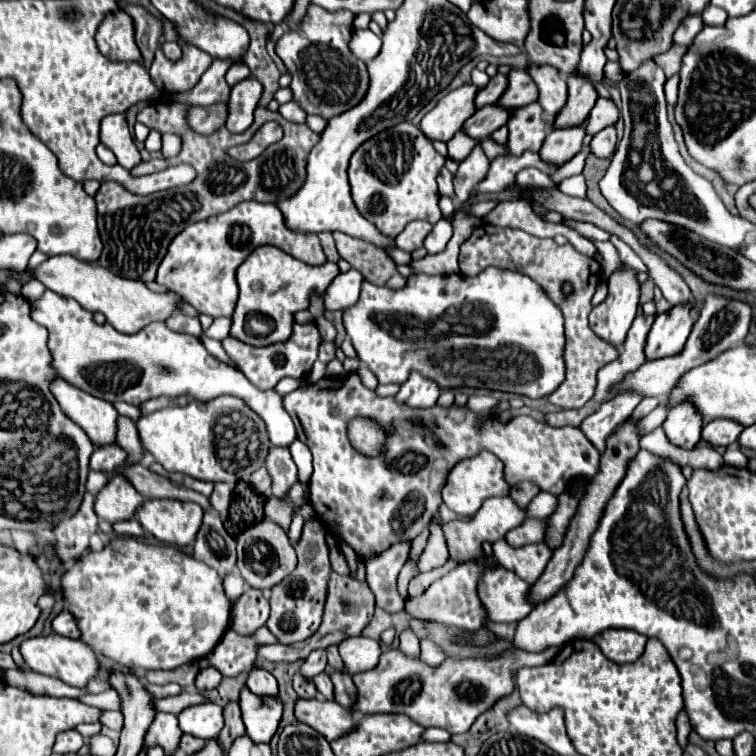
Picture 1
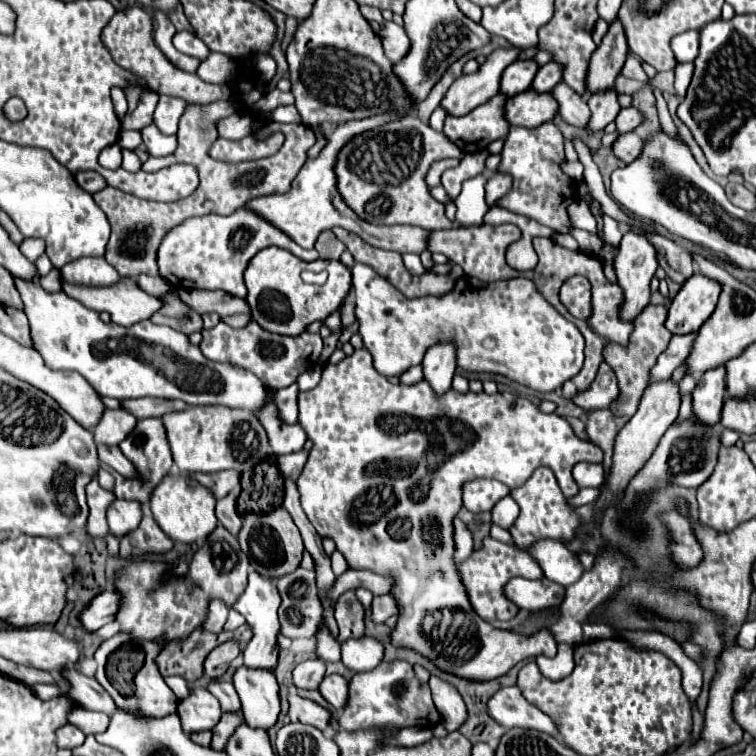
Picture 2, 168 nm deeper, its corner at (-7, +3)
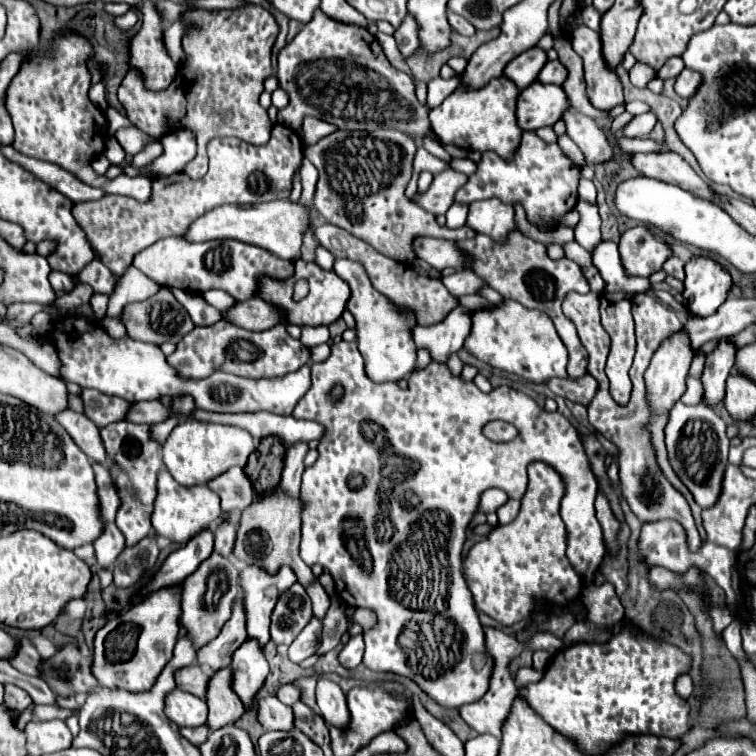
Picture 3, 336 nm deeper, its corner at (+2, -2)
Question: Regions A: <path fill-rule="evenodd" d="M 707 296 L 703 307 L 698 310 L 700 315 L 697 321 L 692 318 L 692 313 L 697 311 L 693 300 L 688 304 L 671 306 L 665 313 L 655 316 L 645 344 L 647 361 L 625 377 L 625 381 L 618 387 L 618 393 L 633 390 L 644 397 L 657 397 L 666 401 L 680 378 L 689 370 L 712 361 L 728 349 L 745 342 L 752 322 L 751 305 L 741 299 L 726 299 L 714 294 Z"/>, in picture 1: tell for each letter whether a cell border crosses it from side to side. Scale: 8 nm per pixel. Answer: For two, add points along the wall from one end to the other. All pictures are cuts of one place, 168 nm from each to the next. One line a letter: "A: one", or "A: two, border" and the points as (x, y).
A: two, border (695, 321), (682, 349), (668, 356), (647, 360)

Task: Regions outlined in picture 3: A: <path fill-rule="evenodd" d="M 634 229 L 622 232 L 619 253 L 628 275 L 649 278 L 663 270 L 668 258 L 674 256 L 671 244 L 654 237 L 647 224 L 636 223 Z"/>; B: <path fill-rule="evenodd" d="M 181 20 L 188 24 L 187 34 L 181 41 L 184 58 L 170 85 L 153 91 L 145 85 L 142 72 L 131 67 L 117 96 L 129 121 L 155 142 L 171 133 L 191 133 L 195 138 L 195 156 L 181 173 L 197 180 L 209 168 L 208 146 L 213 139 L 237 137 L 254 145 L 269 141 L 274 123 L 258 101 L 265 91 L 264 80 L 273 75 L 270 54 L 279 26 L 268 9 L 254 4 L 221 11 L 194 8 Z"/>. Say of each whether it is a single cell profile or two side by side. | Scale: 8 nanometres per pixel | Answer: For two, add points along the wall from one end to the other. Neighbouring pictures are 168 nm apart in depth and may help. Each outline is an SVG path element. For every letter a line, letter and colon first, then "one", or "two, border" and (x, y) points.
A: one
B: one

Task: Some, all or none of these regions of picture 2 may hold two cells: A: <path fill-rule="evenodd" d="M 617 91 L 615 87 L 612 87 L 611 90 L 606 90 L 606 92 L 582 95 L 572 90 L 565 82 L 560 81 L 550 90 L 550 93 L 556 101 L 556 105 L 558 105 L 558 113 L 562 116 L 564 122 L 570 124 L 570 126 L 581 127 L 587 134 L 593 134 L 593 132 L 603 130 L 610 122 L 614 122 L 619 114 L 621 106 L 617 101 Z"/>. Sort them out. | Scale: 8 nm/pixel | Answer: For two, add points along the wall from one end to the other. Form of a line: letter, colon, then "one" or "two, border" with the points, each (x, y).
A: two, border (587, 95), (590, 115), (586, 124), (581, 127)

